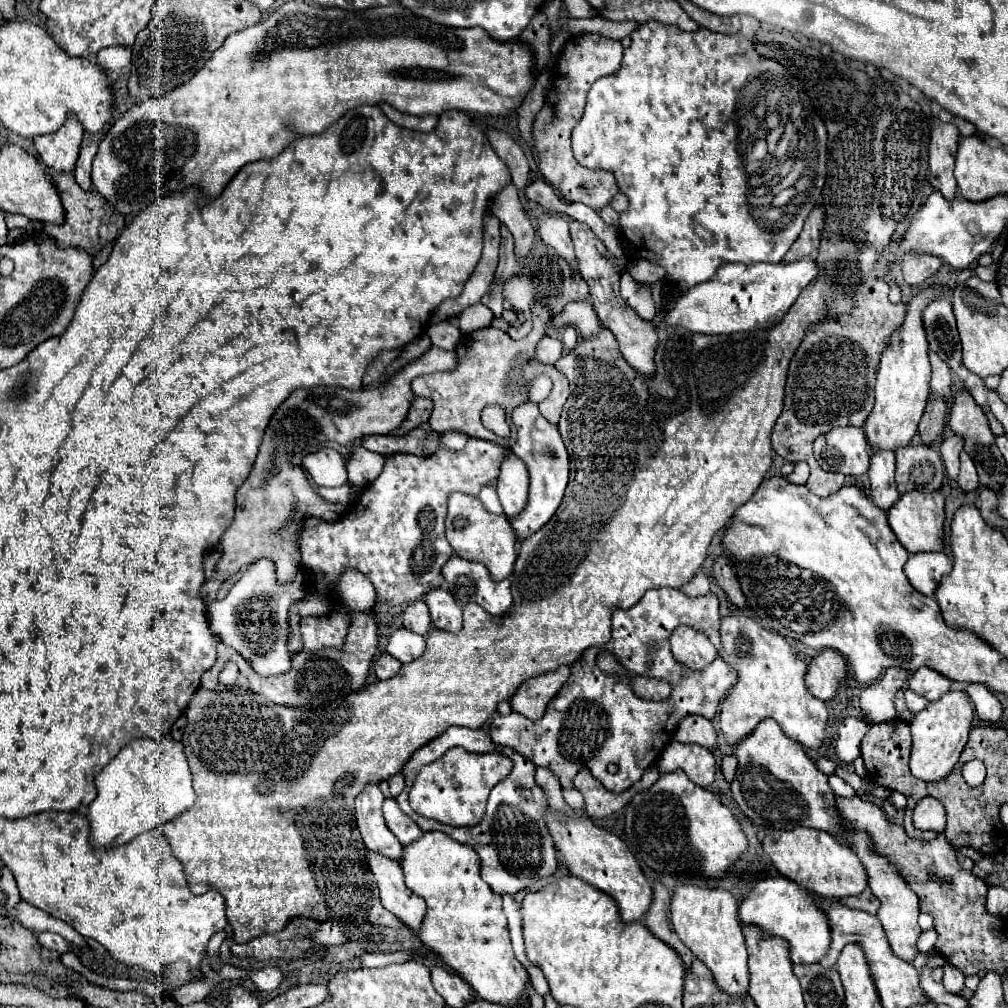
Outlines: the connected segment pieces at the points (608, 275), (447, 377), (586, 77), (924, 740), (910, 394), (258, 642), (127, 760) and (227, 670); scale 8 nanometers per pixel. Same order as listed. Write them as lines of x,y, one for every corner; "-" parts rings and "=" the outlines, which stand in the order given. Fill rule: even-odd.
572,221
570,223
570,235
572,235
574,247
576,247
576,259
578,259
580,275
590,285
590,299
592,299
592,305
596,309
598,319
604,323
604,327
608,327
614,333
614,337
620,345
620,351
622,351
624,359
630,363
630,367
634,367
634,371
640,373
640,375
654,375
654,353
656,353
656,347
658,347
656,327
650,321
644,321
638,315
634,315
634,309
630,309
628,303
622,299
618,271
598,251
596,243
600,239
594,235
594,231
586,223
=
542,325
540,327
534,327
532,333
520,341
514,341
510,339
508,333
500,331
500,329
494,329
494,327
484,327
484,329
478,329
478,331
472,331
472,333
466,333
462,335
462,341
458,343
458,365
454,371
450,373
430,373
430,375
422,375
422,377
416,377
412,381
412,391
414,395
420,395
420,397
430,397
433,402
433,410
431,417
429,418
429,424
434,431
462,431
470,437
476,437
476,439
484,439
484,441
494,441
502,447
512,447
516,443
516,431
514,431
514,425
510,423
510,411
514,407
518,407
522,403
522,395
510,395
502,391
502,381
504,377
508,375
508,371
514,367
514,359
518,355
528,355
528,357
534,357
534,345
540,341
540,337
544,335
544,329
-
486,405
504,405
506,411
508,411
508,423
510,423
510,429
512,429
512,435
508,439
502,439
498,435
494,435
492,431
488,431
482,421
480,421
480,411
486,407
=
586,33
574,35
564,43
560,59
556,57
556,63
550,71
552,75
550,95
546,95
546,103
538,113
538,119
534,121
534,147
538,153
536,165
546,183
558,189
568,203
584,203
592,209
602,209
610,205
610,199
618,193
618,185
612,173
590,171
576,161
572,151
571,134
582,117
586,95
592,83
604,75
610,75
612,71
618,71
620,61
622,61
620,41
596,33
=
950,691
942,695
942,699
930,703
924,711
916,713
910,723
912,729
912,753
910,753
910,771
916,779
922,781
938,781
950,775
958,757
968,741
968,733
972,729
972,703
964,691
=
934,289
934,291
924,291
912,297
902,327
892,335
892,345
882,355
882,361
878,367
878,381
876,381
876,405
872,413
868,415
866,427
864,427
868,445
874,451
876,449
896,451
904,445
910,445
918,431
918,423
922,419
922,413
930,395
930,389
928,389
930,361
928,361
928,341
922,327
922,311
932,299
940,297
942,293
946,291
=
258,559
244,571
222,601
208,605
210,629
224,645
234,647
258,675
282,675
290,671
290,651
286,647
290,637
288,611
308,595
308,587
310,583
304,571
298,571
292,581
280,583
274,563
=
144,737
128,743
108,767
96,775
94,785
98,795
86,813
90,823
90,845
94,845
94,849
126,845
136,835
162,827
188,811
196,797
184,747
172,737
162,741
=
227,662
219,675
219,683
223,685
237,685
241,679
241,673
236,664

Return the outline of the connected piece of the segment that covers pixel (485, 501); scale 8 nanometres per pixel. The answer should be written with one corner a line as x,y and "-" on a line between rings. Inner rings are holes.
482,487
482,491
478,493
478,499
482,501
482,505
490,513
502,513
502,507
500,507
500,501
498,501
498,495
496,495
494,487

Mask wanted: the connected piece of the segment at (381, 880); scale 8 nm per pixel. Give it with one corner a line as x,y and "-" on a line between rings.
368,851
368,865
378,883
382,905
418,937
418,927
422,927
426,915
426,903
406,887
400,863

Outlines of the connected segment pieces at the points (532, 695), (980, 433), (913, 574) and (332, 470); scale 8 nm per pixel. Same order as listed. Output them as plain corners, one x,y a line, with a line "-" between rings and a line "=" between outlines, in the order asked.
558,667
554,671
526,679
510,697
512,711
528,717
530,721
542,719
546,705
558,693
558,689
566,683
568,675
570,675
568,667
=
958,391
954,395
950,411
948,411
948,427
964,439
964,451
974,459
980,483
998,493
1002,479
1004,479
1004,473
1006,473
1006,465
1004,465
1002,453
996,447
996,437
990,431
990,425
988,425
988,419
986,419
982,407
978,407
978,403
974,401
974,397
968,391
=
914,553
904,565
904,573
912,587
926,597
932,597
940,579
950,575
950,557
946,553
=
318,449
314,453
304,455
302,467
314,479
316,485
324,487
340,487
348,483
346,461
334,449

